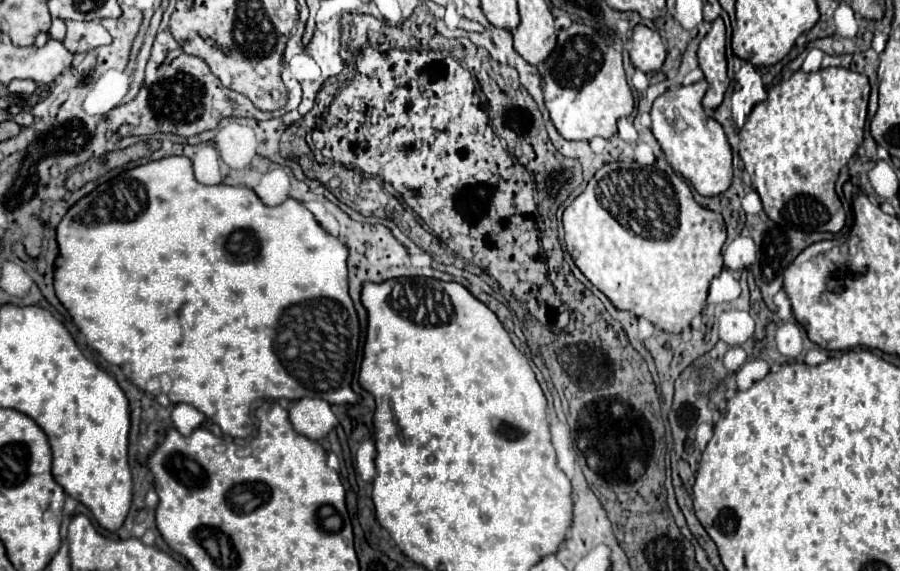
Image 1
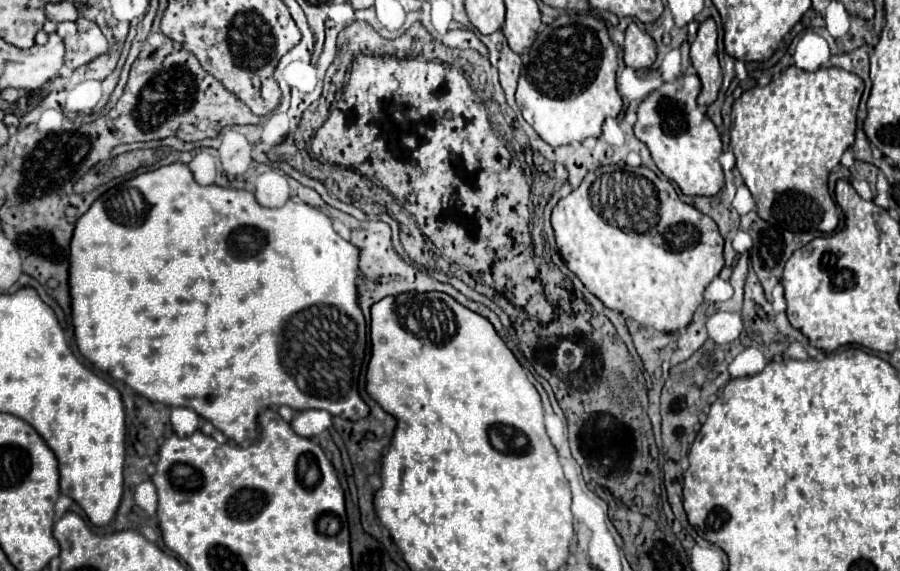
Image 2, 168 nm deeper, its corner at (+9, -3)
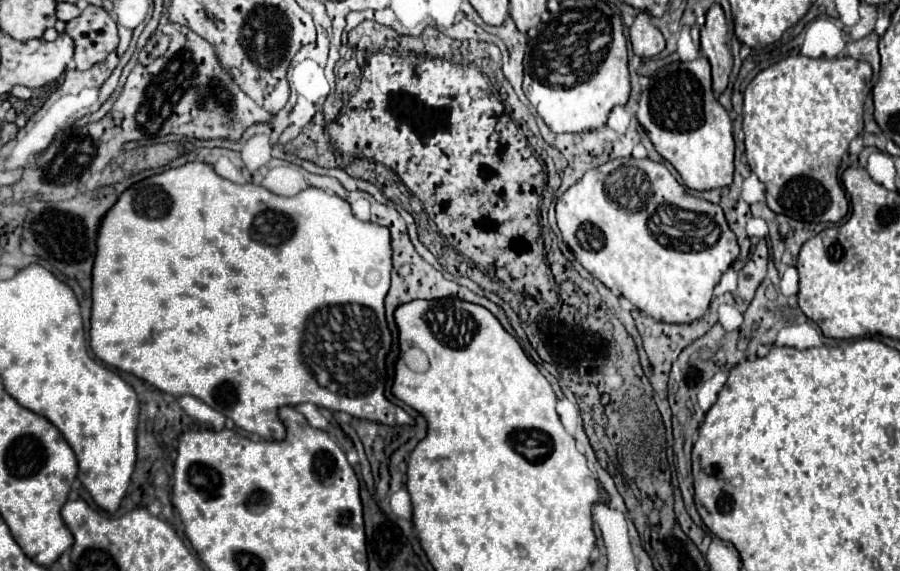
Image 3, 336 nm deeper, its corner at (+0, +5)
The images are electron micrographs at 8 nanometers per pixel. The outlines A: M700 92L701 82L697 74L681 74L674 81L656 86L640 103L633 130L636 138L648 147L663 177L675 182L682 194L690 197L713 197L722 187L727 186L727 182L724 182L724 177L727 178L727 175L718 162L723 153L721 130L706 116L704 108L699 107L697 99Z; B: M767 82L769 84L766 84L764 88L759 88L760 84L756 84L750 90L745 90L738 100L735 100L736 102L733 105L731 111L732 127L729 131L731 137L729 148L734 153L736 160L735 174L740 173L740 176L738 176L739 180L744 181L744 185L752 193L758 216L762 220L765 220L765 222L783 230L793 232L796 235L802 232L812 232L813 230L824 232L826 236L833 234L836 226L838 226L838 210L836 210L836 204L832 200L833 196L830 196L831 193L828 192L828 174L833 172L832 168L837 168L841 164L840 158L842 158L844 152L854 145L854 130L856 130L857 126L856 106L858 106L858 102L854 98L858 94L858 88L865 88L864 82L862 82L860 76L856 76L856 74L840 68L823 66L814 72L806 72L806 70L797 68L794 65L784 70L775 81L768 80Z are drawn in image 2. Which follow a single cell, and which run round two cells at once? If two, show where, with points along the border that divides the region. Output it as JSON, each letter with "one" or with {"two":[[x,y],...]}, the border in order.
{"A":"one","B":"one"}

